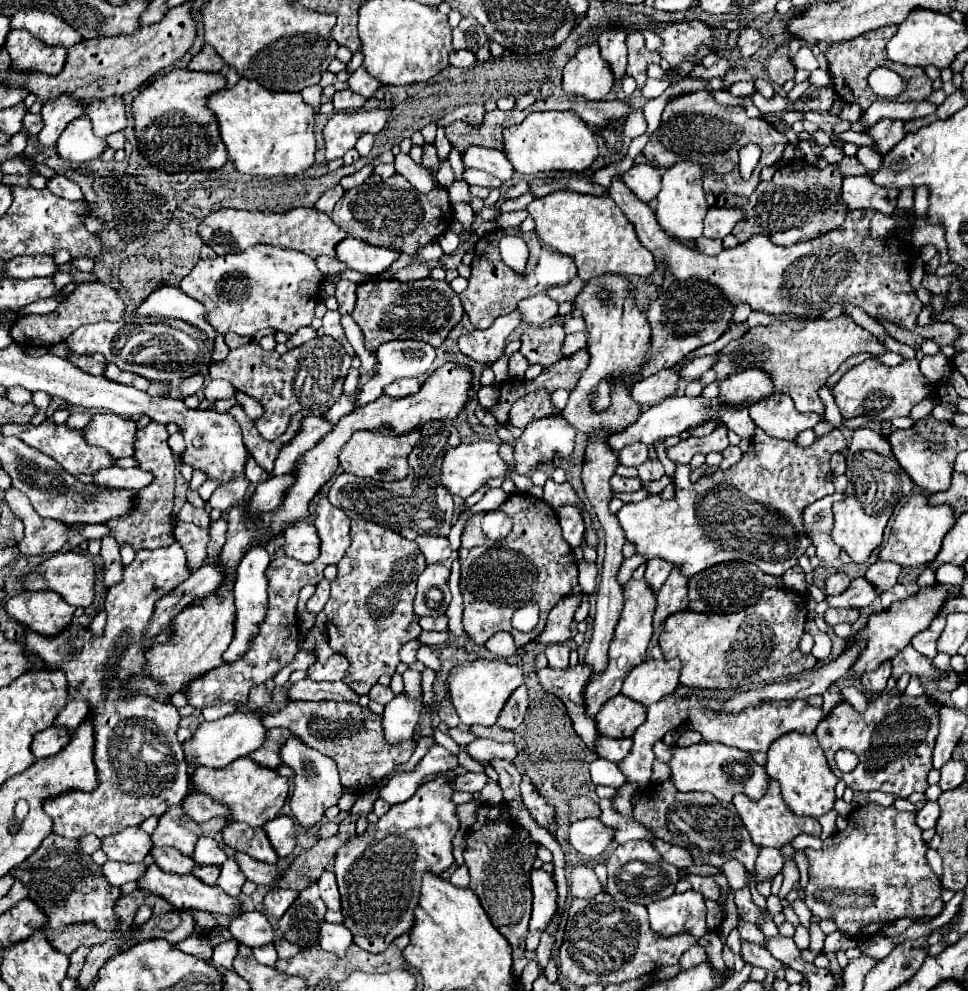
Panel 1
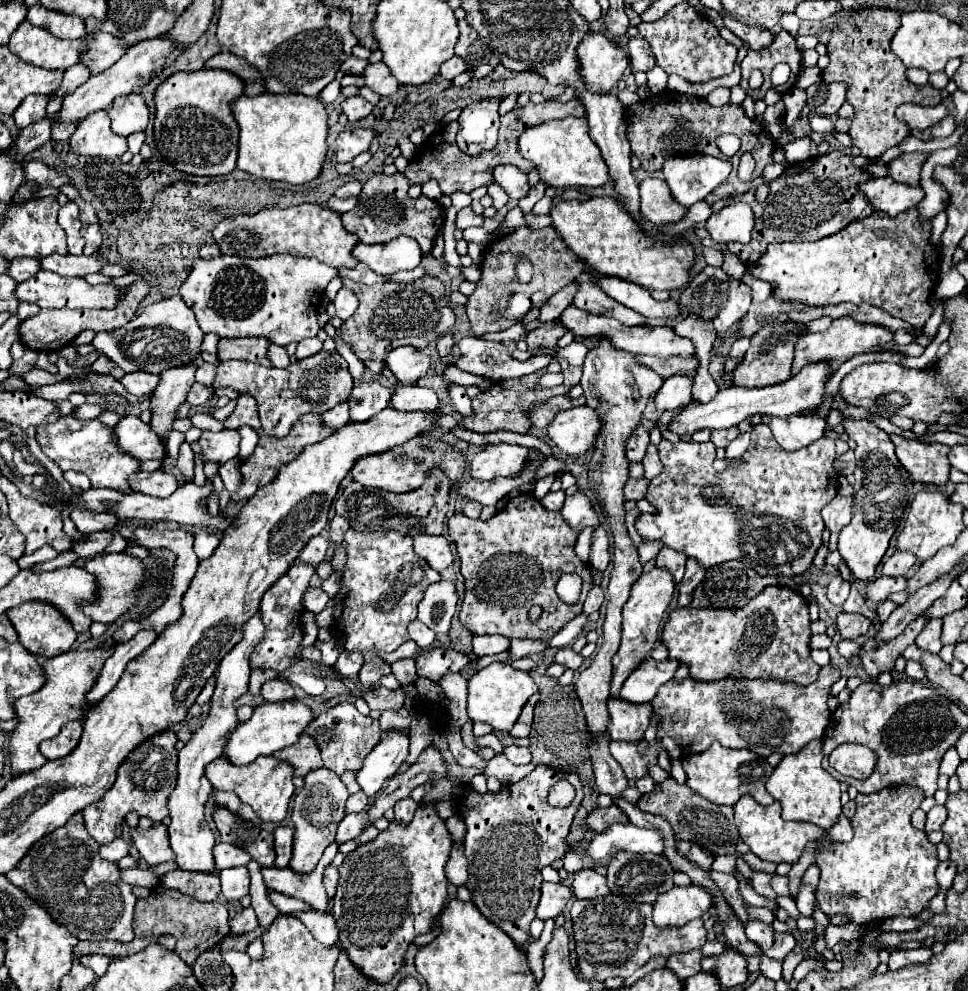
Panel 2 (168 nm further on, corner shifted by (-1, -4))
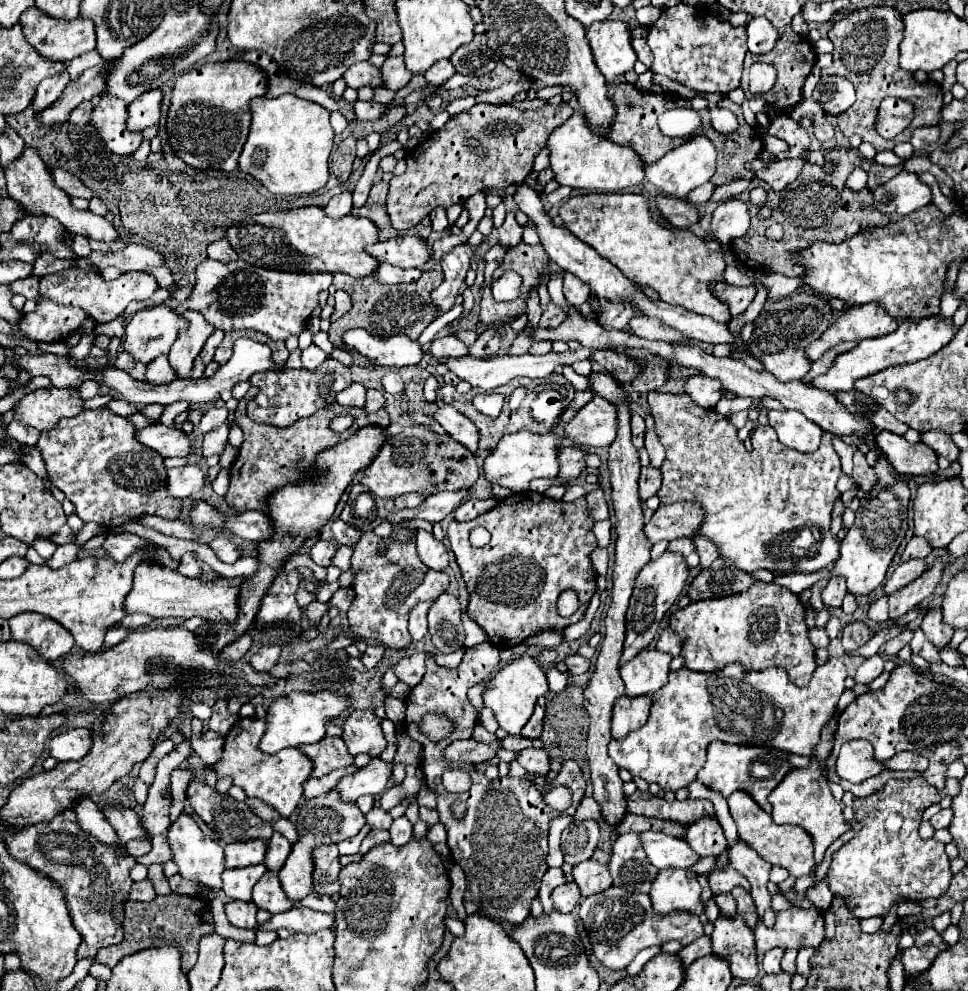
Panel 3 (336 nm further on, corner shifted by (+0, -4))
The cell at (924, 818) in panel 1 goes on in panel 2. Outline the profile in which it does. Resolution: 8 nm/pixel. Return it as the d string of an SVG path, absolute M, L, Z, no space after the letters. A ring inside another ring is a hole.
M935 805L929 813L927 813L927 823L925 823L925 831L931 833L931 831L937 831L941 829L941 825L945 823L947 819L947 809L943 805Z

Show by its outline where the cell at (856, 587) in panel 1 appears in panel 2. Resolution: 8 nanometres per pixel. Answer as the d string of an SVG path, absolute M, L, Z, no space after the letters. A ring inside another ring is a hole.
M883 575L883 577L879 577L879 579L869 583L869 587L867 587L867 599L875 601L875 603L885 601L891 593L903 591L905 583L907 583L905 575L899 575L899 577L885 577Z

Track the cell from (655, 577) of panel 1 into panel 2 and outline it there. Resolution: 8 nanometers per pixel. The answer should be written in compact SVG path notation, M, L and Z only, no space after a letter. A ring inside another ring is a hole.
M663 547L657 555L657 567L669 569L675 577L675 581L679 583L683 579L685 573L685 563L687 563L687 555L683 555L681 551L671 551L669 547Z

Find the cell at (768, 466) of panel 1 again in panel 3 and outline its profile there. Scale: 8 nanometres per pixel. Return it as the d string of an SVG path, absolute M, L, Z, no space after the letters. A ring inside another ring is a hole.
M654 391L654 393L648 393L648 403L650 403L650 415L656 421L658 439L666 447L666 461L662 465L662 487L658 489L656 495L660 497L660 503L662 505L670 505L670 503L676 503L676 501L698 503L702 507L702 511L704 511L704 521L698 527L696 535L712 541L716 545L716 549L720 551L720 557L730 559L736 567L740 567L746 573L752 573L756 569L768 569L774 575L784 575L784 573L812 573L812 571L818 571L818 569L826 567L828 563L834 563L836 561L838 551L840 551L840 545L838 545L836 537L830 533L830 513L834 509L836 499L840 497L840 493L836 491L836 481L840 477L840 457L834 451L834 447L832 447L832 435L830 433L824 433L818 451L808 453L808 455L802 455L802 453L794 451L794 449L782 447L782 443L776 437L776 431L770 425L758 425L754 429L754 433L752 433L752 453L750 453L744 447L744 443L736 437L736 427L730 425L726 417L716 415L712 409L706 411L702 407L694 407L694 403L690 403L690 397L688 395L682 395L682 393L680 395L672 395L672 393L662 395L662 393L656 393Z

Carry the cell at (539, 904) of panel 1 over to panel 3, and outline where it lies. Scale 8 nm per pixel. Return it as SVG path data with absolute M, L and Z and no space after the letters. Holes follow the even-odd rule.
M564 883L552 891L554 909L560 913L572 913L578 907L580 899L582 899L582 895L580 895L576 883Z

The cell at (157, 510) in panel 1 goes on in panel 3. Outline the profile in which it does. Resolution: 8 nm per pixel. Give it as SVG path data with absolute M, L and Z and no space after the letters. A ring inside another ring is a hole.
M188 311L188 313L184 313L184 317L190 321L190 329L186 333L178 335L178 339L168 355L170 367L174 369L178 379L190 377L196 355L200 353L202 345L206 343L206 339L214 331L210 327L210 323L206 323L206 319L202 319L200 311Z

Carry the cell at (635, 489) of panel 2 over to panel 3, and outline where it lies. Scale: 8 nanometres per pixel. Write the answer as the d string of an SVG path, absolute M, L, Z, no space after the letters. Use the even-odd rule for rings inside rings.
M644 467L638 485L640 485L640 487L638 487L640 501L644 503L648 497L656 495L658 487L662 485L662 481L660 481L660 469L656 469L656 467Z

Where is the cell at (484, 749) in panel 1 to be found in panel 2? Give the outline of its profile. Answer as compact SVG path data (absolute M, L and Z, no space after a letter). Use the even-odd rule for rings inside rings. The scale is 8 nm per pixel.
M509 745L509 747L505 747L505 757L511 763L515 763L515 765L527 765L527 763L531 763L531 751L527 747Z

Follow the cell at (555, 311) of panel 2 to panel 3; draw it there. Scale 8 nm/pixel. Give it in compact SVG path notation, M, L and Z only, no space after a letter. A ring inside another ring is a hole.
M564 273L564 297L568 299L570 305L580 307L590 295L590 287L586 287L586 283L582 283L578 277Z

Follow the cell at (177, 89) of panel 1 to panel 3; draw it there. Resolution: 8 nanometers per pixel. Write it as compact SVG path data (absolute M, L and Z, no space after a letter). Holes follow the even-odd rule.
M234 61L208 63L178 77L172 87L172 97L166 117L168 145L172 147L174 155L194 169L234 171L250 129L248 103L252 97L260 97L264 93L266 93L266 79L262 79L262 71L258 71L258 67L250 67L250 63L234 63Z

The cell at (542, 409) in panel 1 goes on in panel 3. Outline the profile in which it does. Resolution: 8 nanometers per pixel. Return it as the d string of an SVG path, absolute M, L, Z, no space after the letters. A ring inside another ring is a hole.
M588 389L588 391L576 391L572 403L570 403L568 409L562 413L560 419L562 419L564 423L568 423L568 421L570 421L570 419L572 419L572 417L574 417L574 415L576 415L576 413L578 413L578 411L580 411L580 409L590 401L590 399L592 399L592 397L594 397L594 393L592 393L590 389Z

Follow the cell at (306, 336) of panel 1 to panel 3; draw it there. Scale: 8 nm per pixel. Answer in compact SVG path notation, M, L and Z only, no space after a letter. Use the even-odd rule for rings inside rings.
M310 345L308 349L302 351L302 367L306 369L316 369L324 359L326 359L326 353L316 345Z

